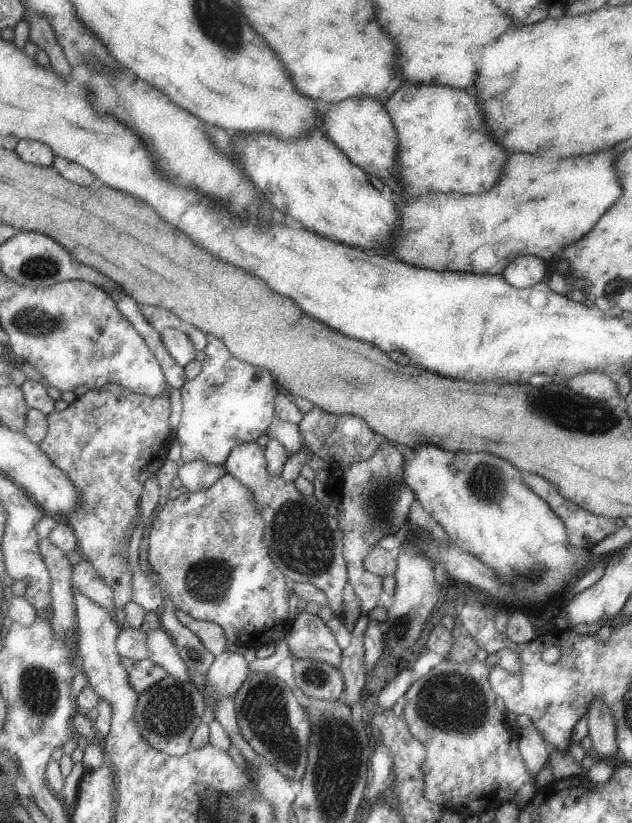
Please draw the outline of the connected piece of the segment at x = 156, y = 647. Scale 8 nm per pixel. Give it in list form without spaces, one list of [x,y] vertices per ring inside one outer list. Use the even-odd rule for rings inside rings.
[[[165,629],[147,630],[147,634],[148,645],[151,649],[150,658],[165,667],[168,674],[177,677],[177,680],[193,683],[194,678],[186,662],[181,658],[172,635]]]

